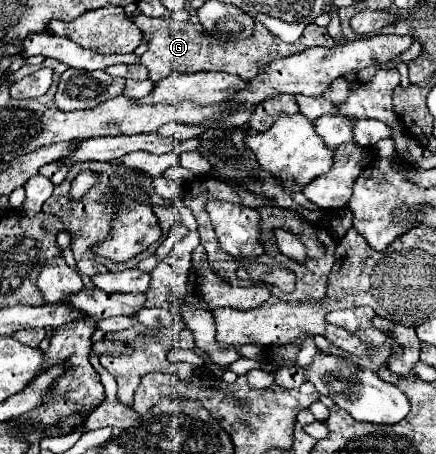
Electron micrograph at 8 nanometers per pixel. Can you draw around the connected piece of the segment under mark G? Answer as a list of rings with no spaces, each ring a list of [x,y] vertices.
[[[171,16],[155,18],[155,36],[149,40],[149,50],[141,56],[141,64],[151,70],[151,80],[159,82],[161,78],[173,72],[231,72],[241,78],[255,78],[257,76],[257,60],[275,60],[295,52],[301,52],[311,46],[335,46],[335,40],[327,34],[327,28],[317,24],[309,24],[303,36],[287,44],[273,36],[261,22],[255,22],[253,34],[243,42],[219,42],[213,36],[207,36],[201,24],[177,22]]]

